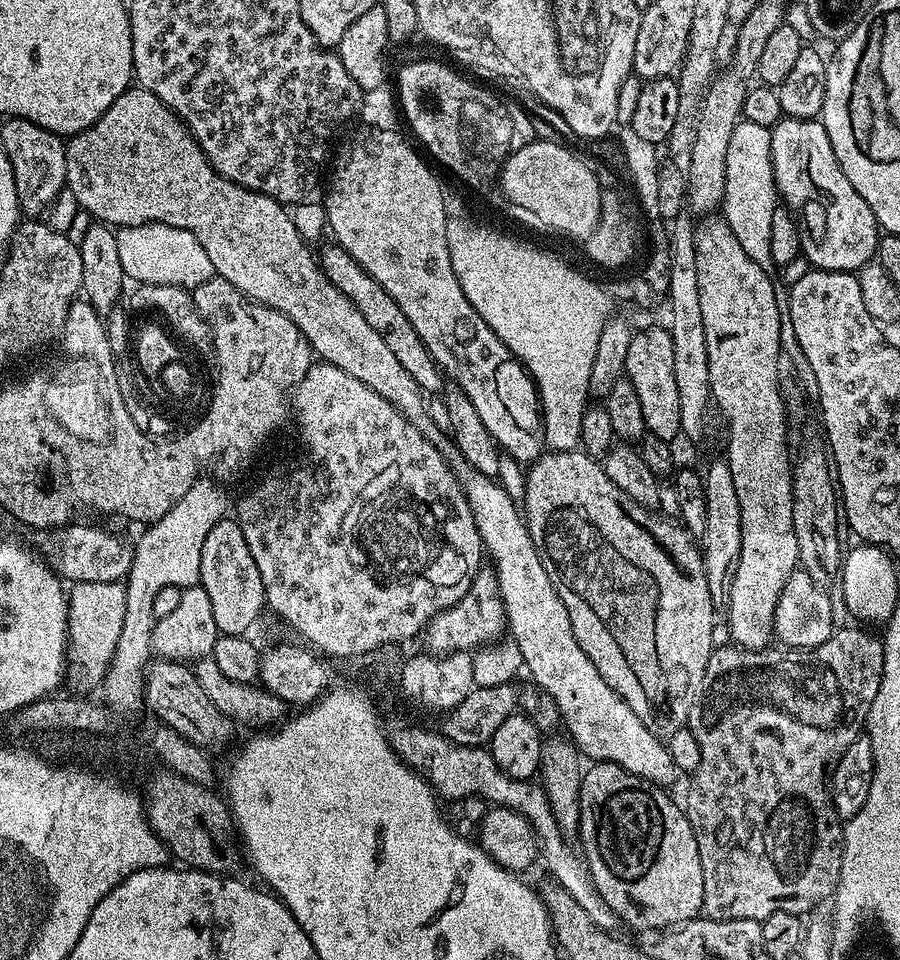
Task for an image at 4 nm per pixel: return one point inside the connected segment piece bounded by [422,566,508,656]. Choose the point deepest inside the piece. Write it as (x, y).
(478, 619)

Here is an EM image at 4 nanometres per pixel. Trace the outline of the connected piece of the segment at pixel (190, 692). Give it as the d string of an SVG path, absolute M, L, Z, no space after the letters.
M153 659L144 673L144 704L156 715L155 719L159 723L178 730L182 738L194 742L200 748L213 750L232 740L233 720L222 714L214 702L210 702L210 697L202 691L195 671L187 663Z

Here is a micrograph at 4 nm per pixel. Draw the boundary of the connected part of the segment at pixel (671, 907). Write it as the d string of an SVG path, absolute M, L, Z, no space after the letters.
M596 762L591 767L580 778L578 841L598 894L602 894L617 919L623 923L625 920L637 933L656 932L697 919L704 907L702 858L698 858L698 842L694 842L687 812L664 793L667 791L661 785L643 780L622 766Z

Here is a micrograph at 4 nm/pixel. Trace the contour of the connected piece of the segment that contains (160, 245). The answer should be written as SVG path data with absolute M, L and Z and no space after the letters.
M143 224L120 228L116 238L121 268L129 281L191 290L214 275L210 258L206 250L202 250L202 242L198 242L190 230L178 230L165 224Z

